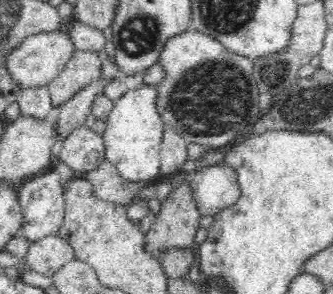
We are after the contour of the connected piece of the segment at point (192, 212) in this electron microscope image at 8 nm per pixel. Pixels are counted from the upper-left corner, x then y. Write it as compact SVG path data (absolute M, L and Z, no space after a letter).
M187 179L179 181L174 186L174 189L165 197L163 203L161 203L161 210L157 212L157 215L153 215L153 225L146 233L145 248L157 257L165 249L175 247L189 249L195 243L194 238L200 226L201 216L201 211L197 202L195 202L195 197L193 197L193 185L191 185L191 181L187 181Z

